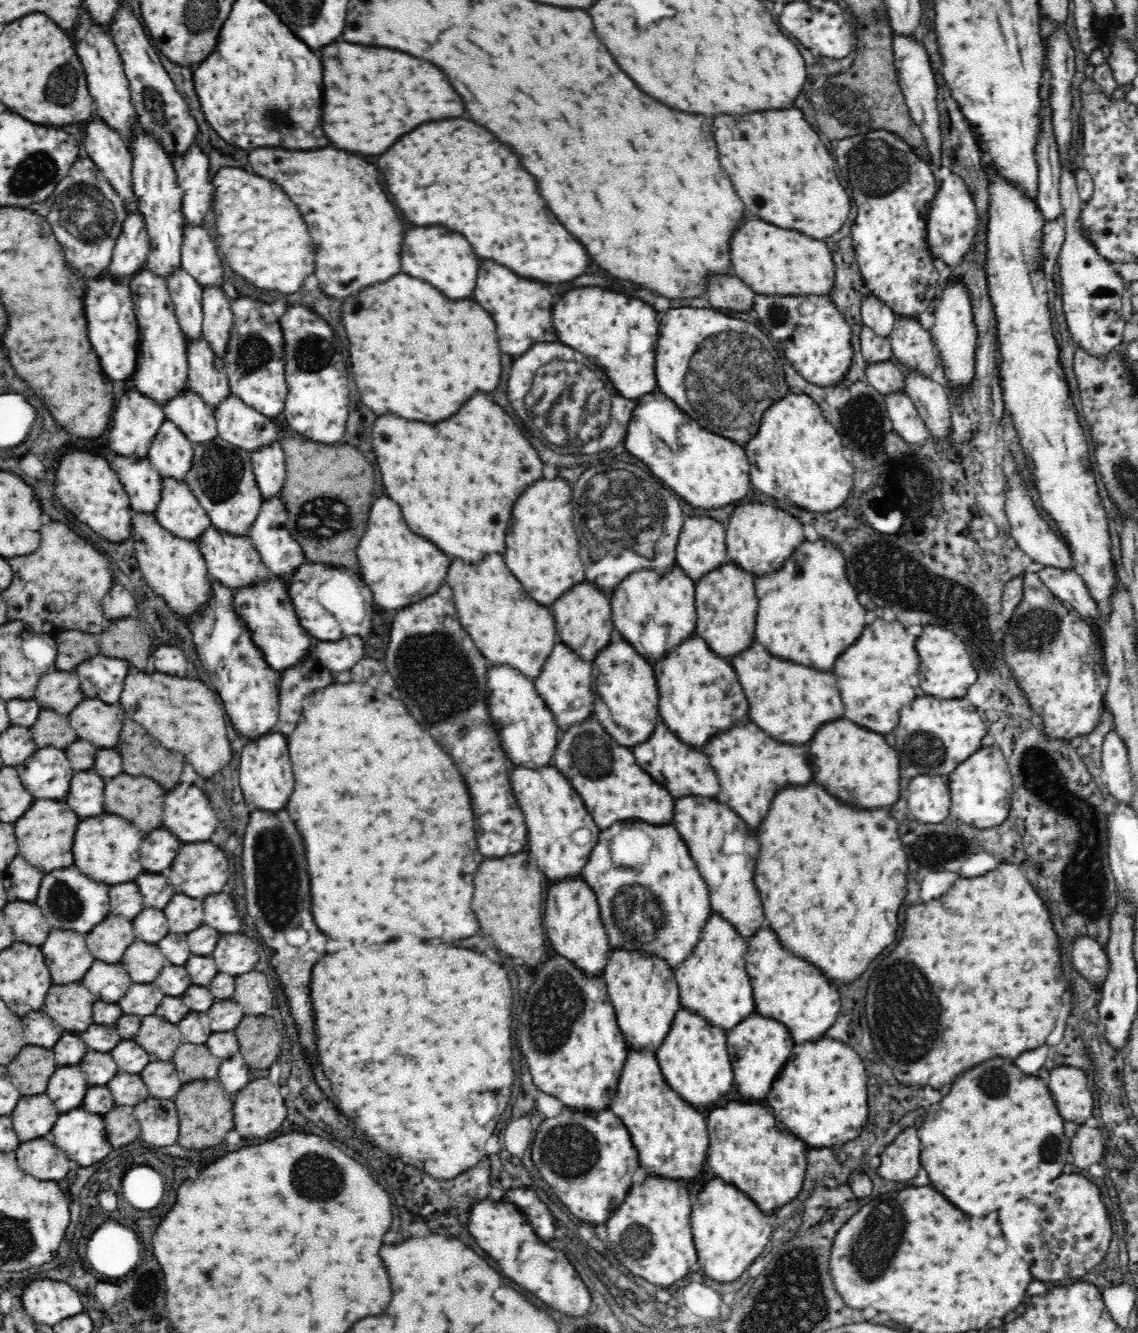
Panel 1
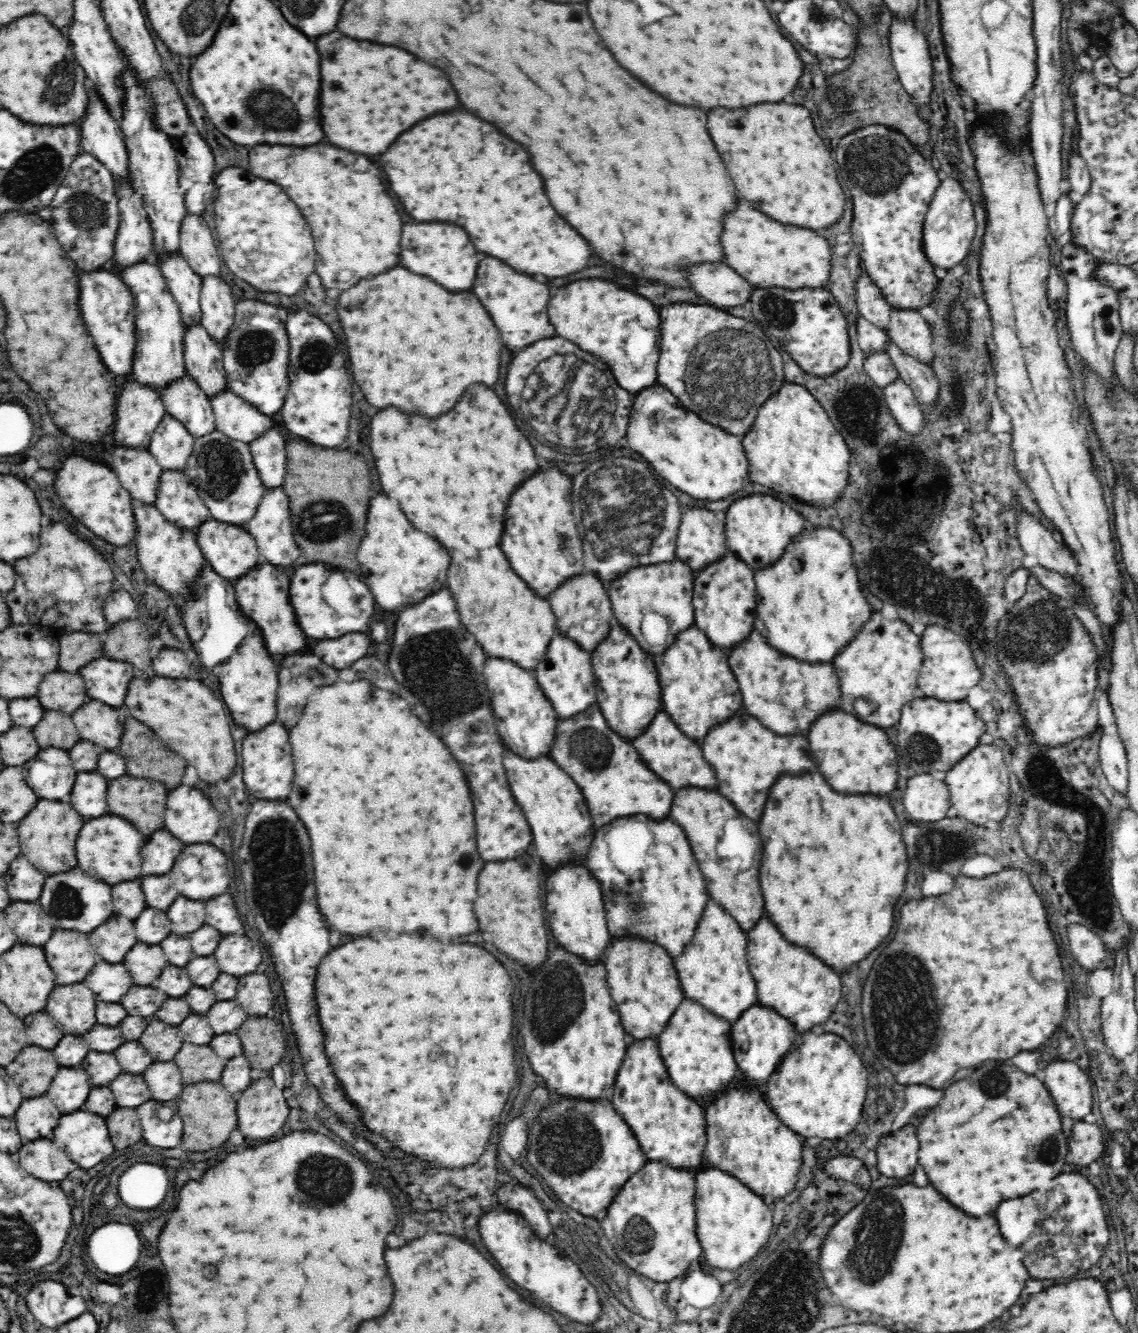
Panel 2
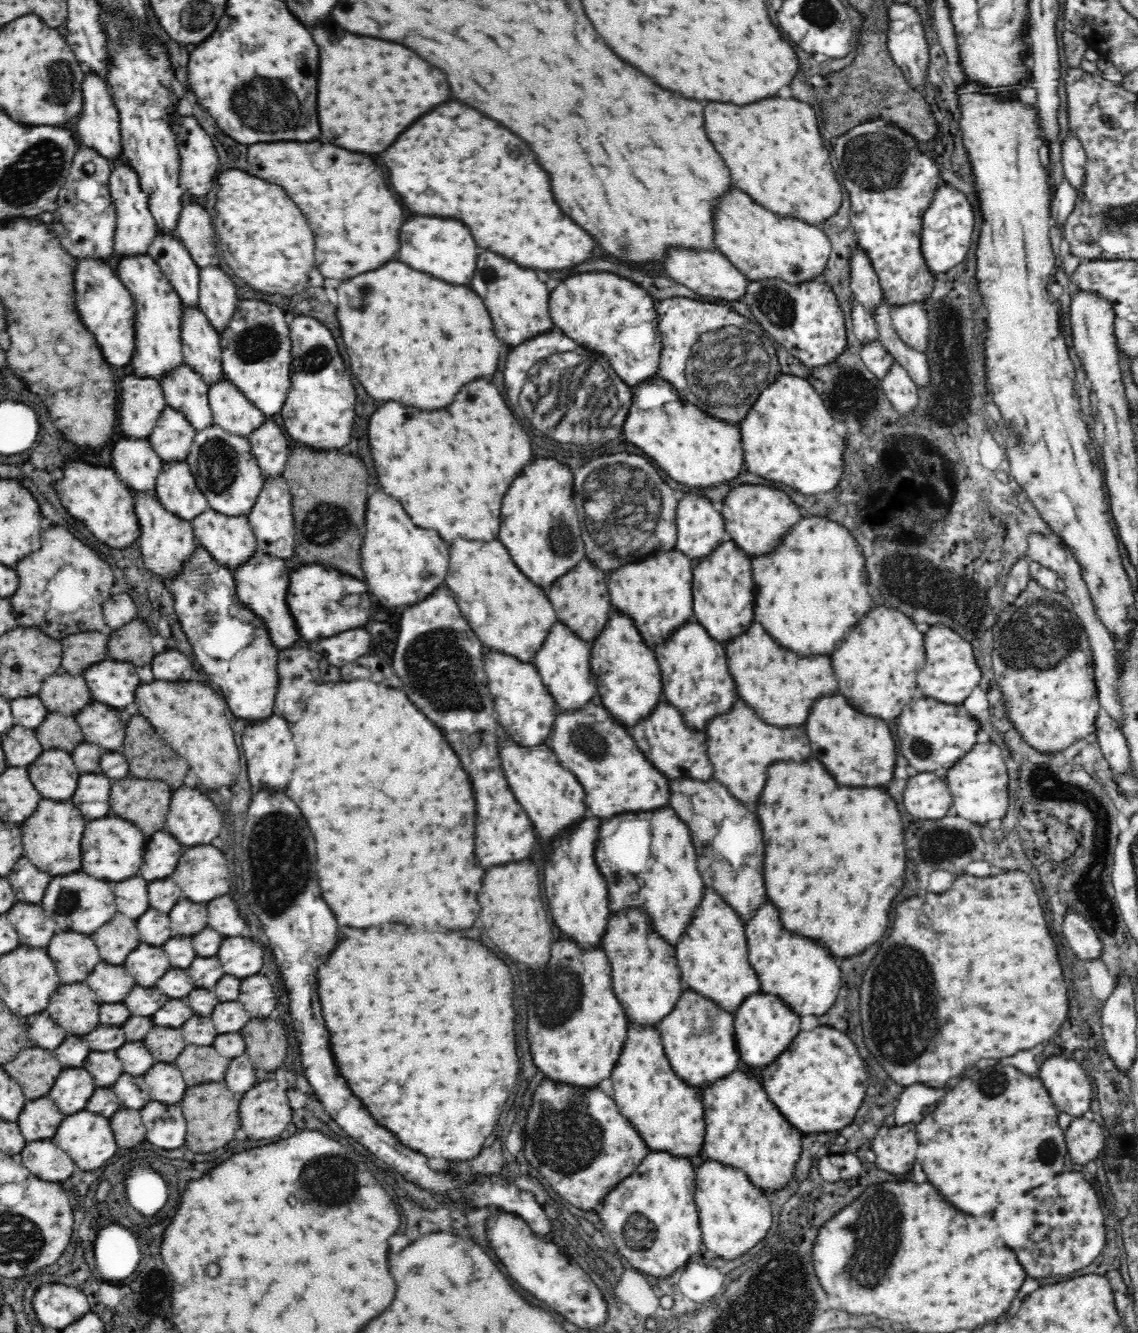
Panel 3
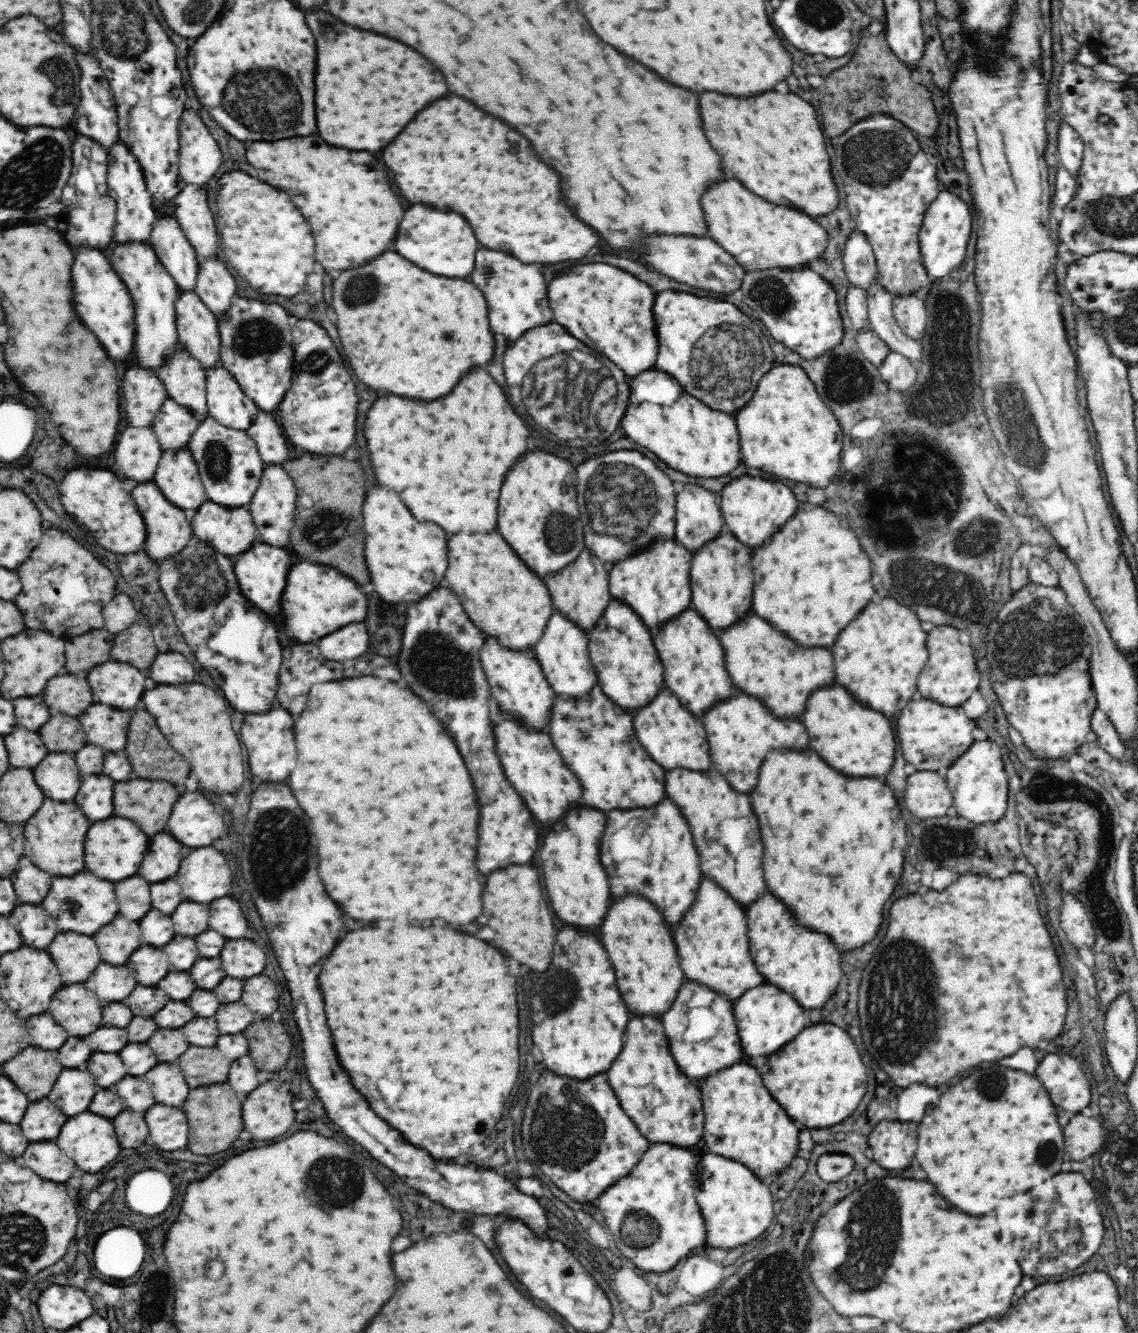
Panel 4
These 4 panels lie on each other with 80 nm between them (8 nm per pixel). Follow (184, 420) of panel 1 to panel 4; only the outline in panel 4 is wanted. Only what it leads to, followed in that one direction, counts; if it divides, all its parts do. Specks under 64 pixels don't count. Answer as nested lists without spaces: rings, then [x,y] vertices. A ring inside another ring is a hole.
[[[182,346],[157,370],[157,376],[166,389],[167,397],[192,411],[198,424],[209,416],[206,374],[200,363],[188,356]]]

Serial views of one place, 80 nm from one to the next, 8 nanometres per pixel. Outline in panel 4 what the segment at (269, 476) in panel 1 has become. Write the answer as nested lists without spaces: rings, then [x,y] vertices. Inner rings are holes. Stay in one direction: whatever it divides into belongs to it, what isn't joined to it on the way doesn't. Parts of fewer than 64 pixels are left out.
[[[261,411],[247,430],[247,435],[256,444],[264,466],[282,465],[288,460],[290,448],[280,428],[281,425],[272,417],[272,413]]]

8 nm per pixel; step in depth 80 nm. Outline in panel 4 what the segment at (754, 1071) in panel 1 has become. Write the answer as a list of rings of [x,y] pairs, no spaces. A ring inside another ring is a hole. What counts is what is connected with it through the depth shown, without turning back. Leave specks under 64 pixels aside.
[[[766,982],[759,987],[747,990],[739,999],[736,999],[733,1009],[745,1060],[774,1054],[786,1042],[794,1040],[794,1037],[804,1028],[804,1009],[794,1002],[792,995]]]

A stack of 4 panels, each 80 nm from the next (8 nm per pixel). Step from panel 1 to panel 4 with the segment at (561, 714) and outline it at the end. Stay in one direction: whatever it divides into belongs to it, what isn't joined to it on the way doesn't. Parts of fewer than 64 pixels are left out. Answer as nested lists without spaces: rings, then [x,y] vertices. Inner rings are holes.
[[[554,612],[533,653],[557,697],[582,699],[597,684],[597,670],[589,657],[589,637],[562,613]]]

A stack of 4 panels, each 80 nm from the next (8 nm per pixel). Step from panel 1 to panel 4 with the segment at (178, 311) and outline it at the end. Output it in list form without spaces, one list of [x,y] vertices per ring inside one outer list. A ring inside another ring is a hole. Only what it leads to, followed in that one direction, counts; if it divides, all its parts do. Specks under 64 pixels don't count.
[[[175,215],[157,216],[149,243],[156,258],[176,281],[179,293],[196,293],[200,260],[186,235],[178,227]]]

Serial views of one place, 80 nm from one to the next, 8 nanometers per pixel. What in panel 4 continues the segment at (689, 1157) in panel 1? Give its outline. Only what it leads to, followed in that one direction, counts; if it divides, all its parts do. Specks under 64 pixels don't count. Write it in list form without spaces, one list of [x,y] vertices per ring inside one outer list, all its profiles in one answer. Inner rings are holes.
[[[638,1016],[628,1022],[620,1054],[606,1075],[622,1111],[650,1144],[666,1143],[691,1149],[702,1136],[704,1111],[698,1083],[690,1080],[674,1063],[661,1017]]]

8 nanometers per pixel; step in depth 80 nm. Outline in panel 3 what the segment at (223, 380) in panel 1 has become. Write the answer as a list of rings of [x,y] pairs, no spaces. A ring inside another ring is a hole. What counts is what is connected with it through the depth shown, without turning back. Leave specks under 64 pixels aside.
[[[199,307],[183,308],[181,317],[183,362],[210,388],[225,379],[221,365],[221,334],[208,323]]]

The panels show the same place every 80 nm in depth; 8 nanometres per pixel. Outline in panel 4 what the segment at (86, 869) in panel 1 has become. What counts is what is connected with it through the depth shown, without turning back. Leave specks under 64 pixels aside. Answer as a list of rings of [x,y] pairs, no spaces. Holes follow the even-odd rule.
[[[108,818],[94,822],[88,828],[84,850],[86,850],[86,870],[90,870],[94,876],[100,876],[104,880],[118,882],[138,872],[144,854],[148,852],[148,836],[130,820]]]

